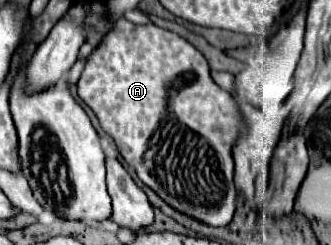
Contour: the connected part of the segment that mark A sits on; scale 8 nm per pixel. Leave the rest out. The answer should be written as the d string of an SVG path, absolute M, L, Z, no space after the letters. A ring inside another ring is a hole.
M122 17L122 19L118 19L114 23L114 27L106 35L104 43L92 51L92 55L90 55L90 59L88 59L88 63L86 63L84 71L82 71L82 77L78 81L78 95L98 115L102 129L116 141L118 151L122 153L126 163L134 167L138 179L144 185L152 187L156 191L156 195L160 195L168 205L172 205L174 209L178 209L178 211L182 211L182 213L186 213L186 215L190 215L194 219L200 219L204 223L208 223L208 225L214 225L214 227L222 227L222 225L228 225L232 221L238 193L236 193L236 187L234 187L234 181L232 181L234 159L232 159L230 151L232 151L232 145L234 145L234 141L238 139L238 133L240 133L240 113L238 113L238 107L236 107L234 99L212 81L208 63L206 63L204 55L196 47L192 47L186 39L178 37L172 31L160 29L160 27L152 25L152 23L148 23L148 25L134 25L134 23L130 23L130 21L126 21Z

